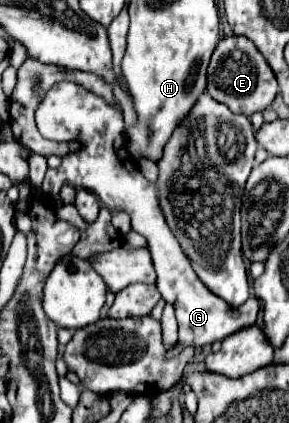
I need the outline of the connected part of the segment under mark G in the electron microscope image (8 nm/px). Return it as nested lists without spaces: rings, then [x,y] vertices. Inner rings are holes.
[[[60,81],[50,91],[46,91],[44,99],[36,107],[36,125],[44,137],[56,141],[72,141],[72,139],[82,141],[82,149],[78,153],[66,155],[58,169],[46,171],[42,191],[46,191],[46,195],[58,195],[62,185],[86,189],[94,193],[104,207],[112,211],[126,211],[132,217],[132,229],[148,239],[152,263],[158,273],[156,287],[160,295],[168,303],[174,303],[176,307],[180,337],[172,353],[178,353],[188,345],[194,347],[212,345],[214,341],[222,341],[228,335],[256,323],[258,299],[250,297],[244,305],[234,309],[218,295],[210,293],[210,289],[202,285],[202,281],[194,273],[188,257],[182,253],[176,237],[166,225],[166,219],[158,205],[156,183],[148,181],[138,171],[138,167],[130,167],[128,171],[128,167],[124,167],[122,161],[118,159],[116,145],[124,145],[124,121],[120,109],[108,107],[100,97],[94,97],[94,93],[84,91],[78,83]]]

